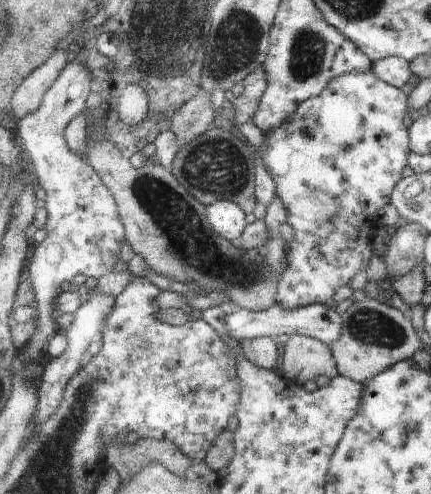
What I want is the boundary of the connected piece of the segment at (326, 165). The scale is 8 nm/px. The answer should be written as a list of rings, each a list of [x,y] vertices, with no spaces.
[[[371,70],[334,79],[321,95],[304,102],[291,121],[273,133],[265,134],[260,149],[277,182],[278,195],[287,208],[288,223],[295,229],[288,265],[279,283],[278,304],[281,307],[297,309],[313,304],[334,305],[337,290],[351,285],[355,275],[369,269],[375,257],[371,239],[373,223],[365,211],[369,211],[371,203],[379,203],[381,195],[383,207],[392,203],[393,193],[403,179],[411,155],[407,130],[410,110],[410,95]]]

